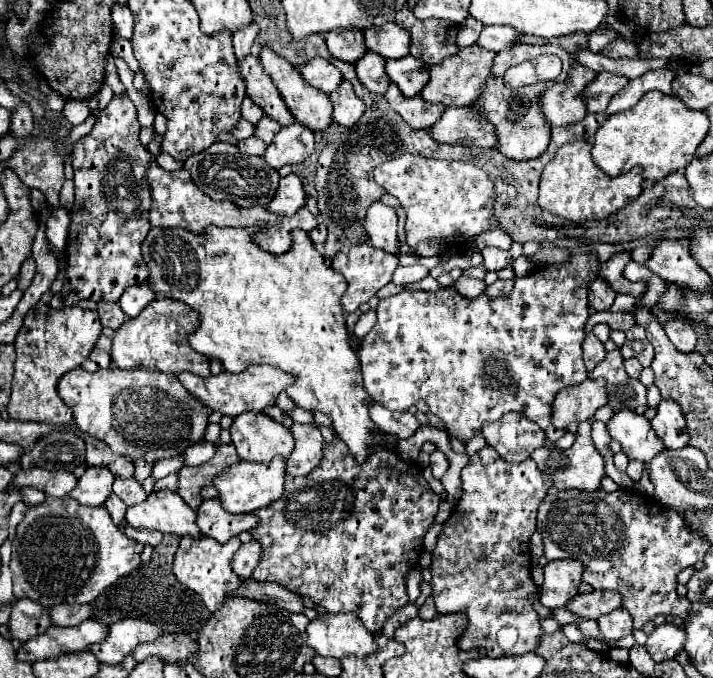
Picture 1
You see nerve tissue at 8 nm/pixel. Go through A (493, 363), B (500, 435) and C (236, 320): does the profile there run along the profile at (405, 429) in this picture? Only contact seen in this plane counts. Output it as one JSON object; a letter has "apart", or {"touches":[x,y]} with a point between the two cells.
{"A":{"touches":[390,409]},"B":"apart","C":{"touches":[372,419]}}

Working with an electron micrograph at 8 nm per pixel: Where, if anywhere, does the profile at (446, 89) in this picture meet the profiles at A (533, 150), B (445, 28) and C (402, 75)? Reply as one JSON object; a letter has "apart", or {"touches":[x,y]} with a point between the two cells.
{"A":{"touches":[487,79]},"B":{"touches":[445,58]},"C":{"touches":[428,80]}}

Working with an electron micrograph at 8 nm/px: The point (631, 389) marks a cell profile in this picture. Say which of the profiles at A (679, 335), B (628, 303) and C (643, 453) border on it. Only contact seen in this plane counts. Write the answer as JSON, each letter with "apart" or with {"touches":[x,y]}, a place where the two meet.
{"A":"apart","B":"apart","C":{"touches":[624,409]}}

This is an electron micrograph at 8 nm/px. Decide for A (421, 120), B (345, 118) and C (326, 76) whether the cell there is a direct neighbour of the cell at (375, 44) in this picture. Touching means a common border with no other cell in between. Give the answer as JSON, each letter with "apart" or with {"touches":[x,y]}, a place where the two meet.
{"A":"apart","B":"apart","C":"apart"}

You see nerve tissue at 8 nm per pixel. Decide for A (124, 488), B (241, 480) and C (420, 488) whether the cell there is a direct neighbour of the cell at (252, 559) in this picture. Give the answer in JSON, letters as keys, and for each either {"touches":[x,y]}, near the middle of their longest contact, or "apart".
{"A":"apart","B":"apart","C":{"touches":[260,556]}}

